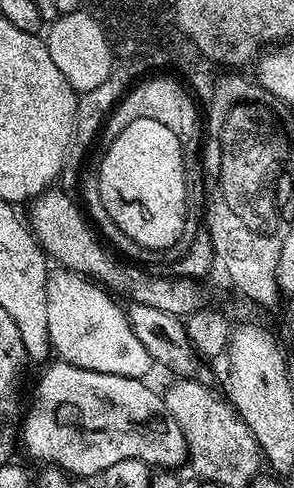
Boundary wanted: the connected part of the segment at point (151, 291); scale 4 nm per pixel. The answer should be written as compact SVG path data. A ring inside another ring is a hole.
M50 188L45 193L32 199L28 207L27 225L33 232L42 250L58 267L71 270L76 274L96 280L107 290L117 295L120 299L129 299L130 303L138 306L159 308L159 312L174 314L176 318L184 319L196 313L206 305L205 290L200 281L191 278L174 278L161 274L148 274L129 262L116 262L111 255L105 254L103 247L97 243L95 235L89 231L83 215L77 211L77 206L72 202L70 195L60 188Z

